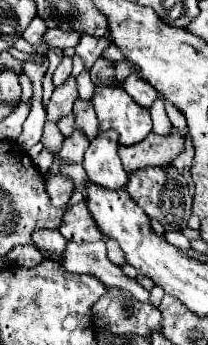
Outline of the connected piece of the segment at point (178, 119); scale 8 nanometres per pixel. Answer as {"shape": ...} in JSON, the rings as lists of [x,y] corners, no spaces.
{"shape":[[[165,102],[165,110],[167,110],[167,114],[169,114],[169,120],[171,120],[171,124],[177,128],[177,130],[185,130],[185,126],[187,126],[187,122],[185,122],[185,116],[171,104],[171,102]]]}

